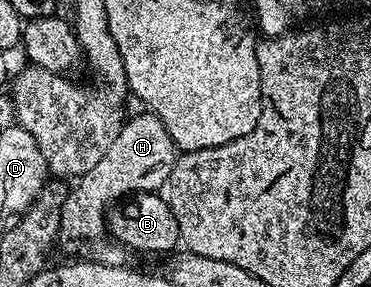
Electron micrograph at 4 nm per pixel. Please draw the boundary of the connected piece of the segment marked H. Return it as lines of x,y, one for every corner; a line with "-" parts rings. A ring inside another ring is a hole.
150,111
142,112
136,117
128,116
124,120
117,139
113,139
113,144
109,146
109,151
105,151
105,156
98,161
97,167
92,167
84,177
78,178
68,188
67,198
61,207
61,234
64,238
68,237
71,241
98,242
102,238
99,236
108,232
107,218
112,206
134,194
153,193
166,186
177,158
177,146
169,131
165,131
165,123
161,123
159,117

